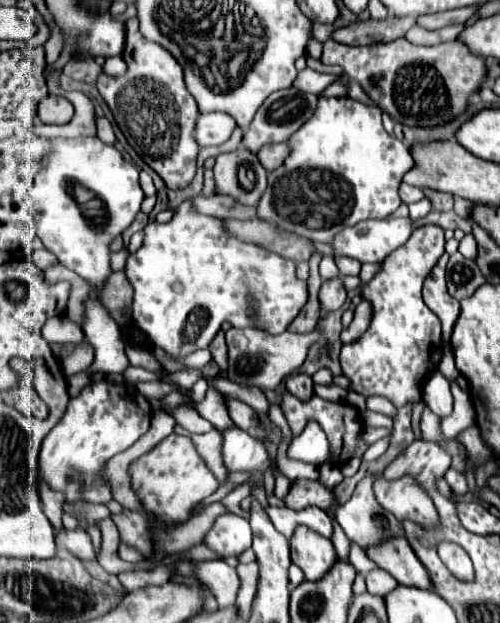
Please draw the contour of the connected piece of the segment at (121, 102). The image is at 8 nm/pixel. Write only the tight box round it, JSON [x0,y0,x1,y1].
[97,18,199,190]

